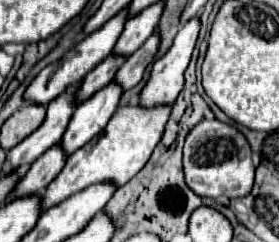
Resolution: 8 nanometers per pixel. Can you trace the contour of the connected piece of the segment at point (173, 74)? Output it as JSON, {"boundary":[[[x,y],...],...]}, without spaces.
{"boundary":[[[192,17],[182,25],[182,29],[174,39],[174,45],[168,49],[168,53],[162,59],[154,63],[150,81],[140,93],[142,105],[152,107],[158,103],[176,101],[184,85],[184,71],[190,63],[190,55],[196,45],[198,31],[200,31],[200,17]]]}

